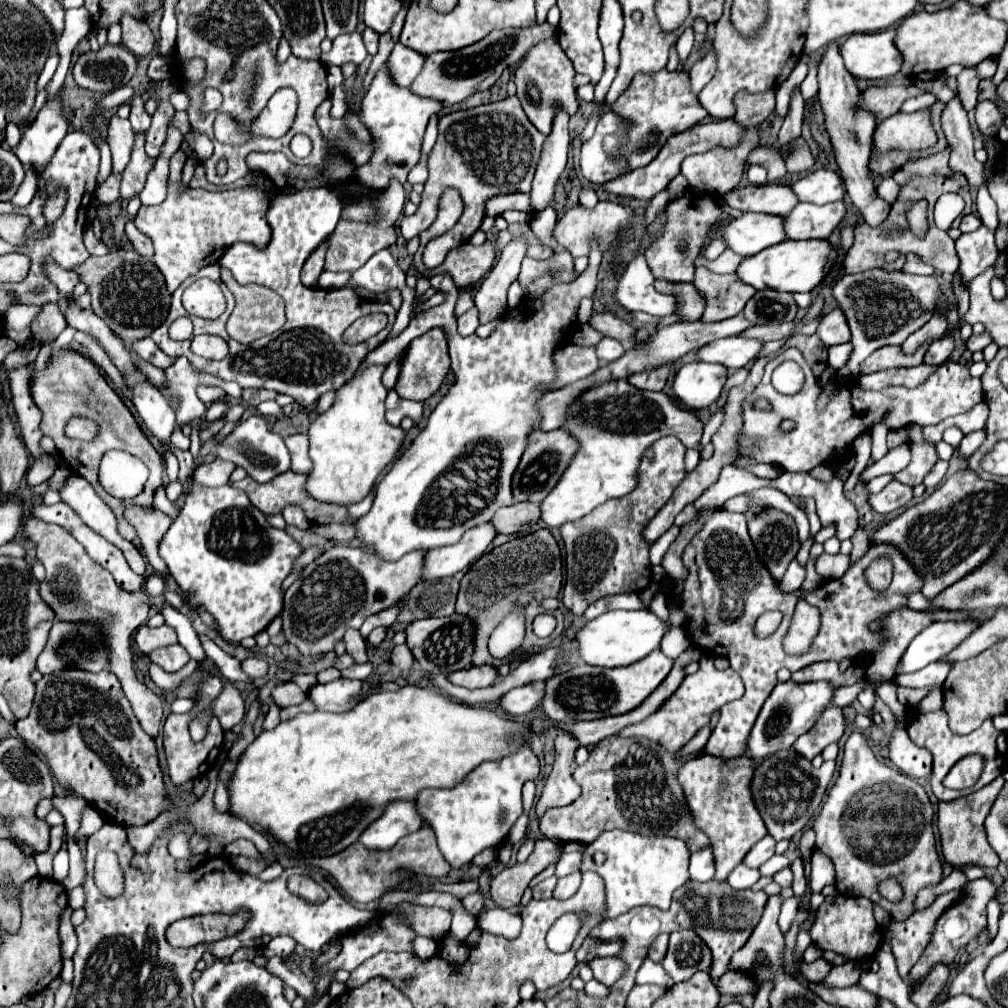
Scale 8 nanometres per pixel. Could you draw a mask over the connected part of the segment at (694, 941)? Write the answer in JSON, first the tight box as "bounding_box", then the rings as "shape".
{"bounding_box":[661,930,711,982],"shape":[[[679,930],[671,934],[671,942],[669,942],[669,950],[667,956],[663,958],[661,966],[665,968],[665,972],[675,980],[675,982],[685,982],[689,980],[695,972],[699,970],[709,970],[711,968],[711,950],[707,948],[707,944],[693,932],[693,930]]]}

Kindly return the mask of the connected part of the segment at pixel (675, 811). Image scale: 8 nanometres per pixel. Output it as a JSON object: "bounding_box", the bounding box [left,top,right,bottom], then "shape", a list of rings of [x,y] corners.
{"bounding_box":[539,738,709,850],"shape":[[[605,738],[593,748],[589,760],[573,772],[575,782],[581,786],[579,798],[569,806],[547,810],[539,820],[539,828],[551,840],[577,840],[581,844],[591,844],[601,832],[615,828],[641,834],[663,830],[669,832],[671,838],[685,840],[689,850],[699,850],[709,842],[709,838],[695,826],[677,780],[679,768],[695,756],[699,754],[693,752],[679,756],[677,752],[663,750],[657,742],[647,738]]]}

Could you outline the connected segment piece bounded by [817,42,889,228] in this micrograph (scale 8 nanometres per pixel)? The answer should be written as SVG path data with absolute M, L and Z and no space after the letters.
M837 42L827 46L818 66L817 77L818 97L821 106L823 106L823 112L825 112L825 126L827 126L827 132L831 136L833 150L837 154L837 164L839 164L839 170L841 170L841 176L845 182L845 190L847 190L852 203L859 208L865 224L869 224L871 228L881 226L889 214L889 204L878 196L873 176L867 168L873 130L875 130L875 118L869 112L855 110L855 106L859 102L859 88L855 86L855 80L851 78L851 74L847 74L847 68L843 66L843 58L839 54Z

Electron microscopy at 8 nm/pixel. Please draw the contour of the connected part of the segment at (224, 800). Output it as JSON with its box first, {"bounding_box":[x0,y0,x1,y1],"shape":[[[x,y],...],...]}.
{"bounding_box":[215,780,229,812],"shape":[[[217,780],[217,788],[215,788],[215,808],[219,812],[227,812],[227,808],[229,808],[229,794],[221,780]]]}

